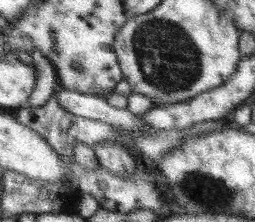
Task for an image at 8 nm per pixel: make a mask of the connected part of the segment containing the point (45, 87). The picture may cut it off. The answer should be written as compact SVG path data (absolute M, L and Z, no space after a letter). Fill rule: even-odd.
M34 48L30 55L32 56L33 64L36 66L37 77L26 104L31 107L40 107L50 98L50 94L54 90L54 84L60 89L60 81L59 78L56 78L56 72L52 63L42 55L38 48Z

